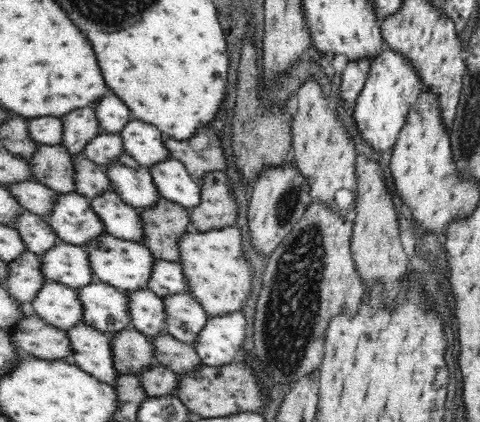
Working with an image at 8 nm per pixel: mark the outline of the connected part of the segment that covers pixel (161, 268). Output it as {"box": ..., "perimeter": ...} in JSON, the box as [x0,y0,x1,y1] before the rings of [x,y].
{"box":[148,259,190,298],"perimeter":[[[154,259],[153,273],[148,279],[148,289],[161,298],[176,293],[189,293],[190,286],[180,262]]]}

